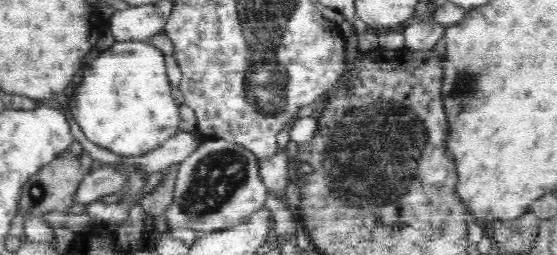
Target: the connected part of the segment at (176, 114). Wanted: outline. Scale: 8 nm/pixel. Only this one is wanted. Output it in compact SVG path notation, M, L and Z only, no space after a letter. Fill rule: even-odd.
M116 41L105 52L101 52L100 56L85 68L83 81L69 97L68 108L71 110L73 120L91 142L121 156L145 154L161 146L168 138L180 131L180 106L175 104L171 96L165 55L146 41Z

